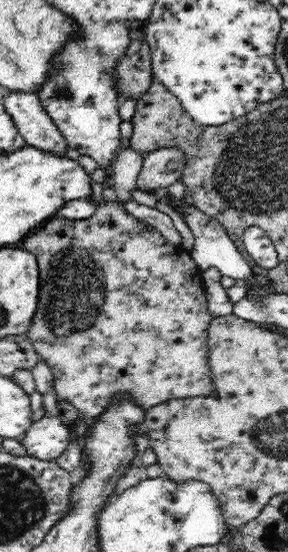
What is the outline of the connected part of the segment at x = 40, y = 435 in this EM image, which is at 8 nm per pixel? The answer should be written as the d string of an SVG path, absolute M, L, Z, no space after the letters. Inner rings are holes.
M43 416L32 422L19 441L28 457L39 461L55 461L67 450L71 432L58 416Z

